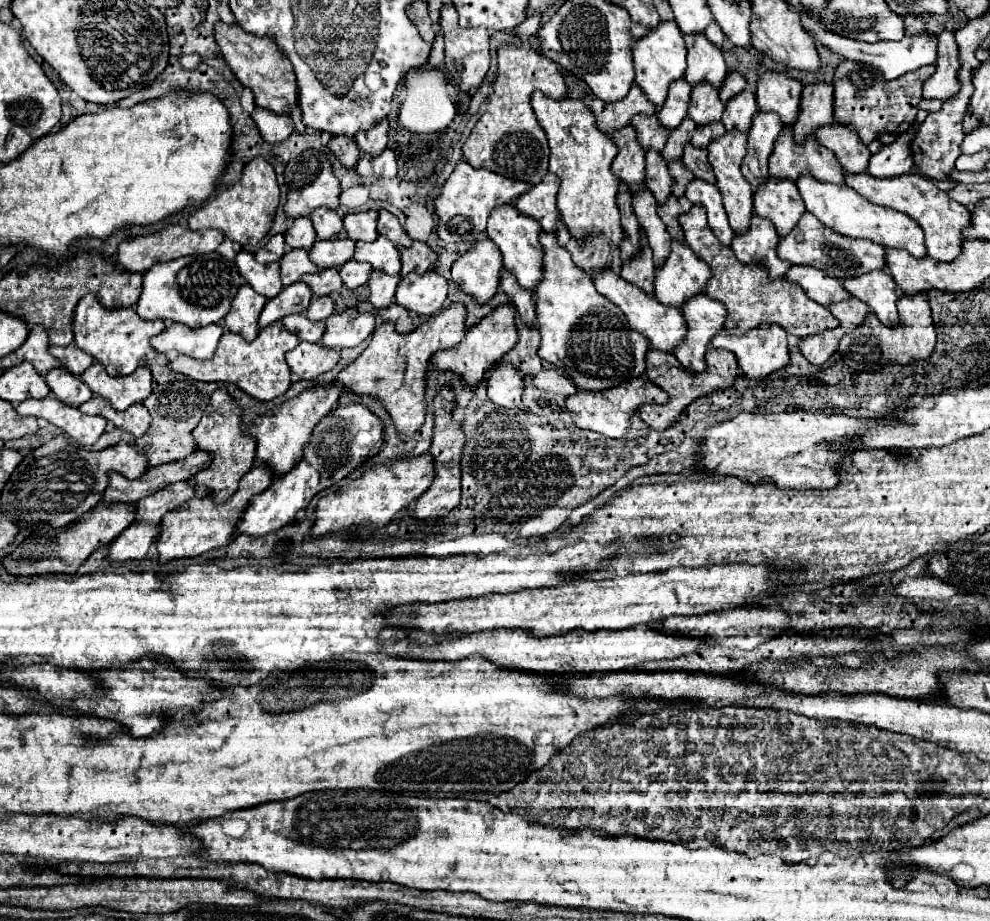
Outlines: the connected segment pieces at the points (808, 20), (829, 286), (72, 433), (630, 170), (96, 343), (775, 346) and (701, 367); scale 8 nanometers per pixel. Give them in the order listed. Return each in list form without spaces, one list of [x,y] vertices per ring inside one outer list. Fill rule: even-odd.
[[[804,11],[800,13],[800,23],[802,27],[812,35],[816,37],[826,49],[830,49],[832,53],[844,57],[844,59],[850,59],[850,61],[858,61],[858,63],[868,63],[872,67],[876,67],[884,79],[896,79],[908,71],[916,71],[924,65],[934,65],[936,63],[936,53],[938,53],[938,37],[936,35],[930,35],[928,31],[926,33],[918,33],[918,35],[912,35],[912,37],[904,37],[900,41],[878,41],[878,43],[866,43],[866,41],[856,41],[856,39],[846,39],[846,37],[840,37],[836,35],[834,31],[830,31],[816,15],[804,15]]]
[[[792,267],[786,279],[800,285],[812,301],[824,307],[830,307],[832,303],[840,303],[842,299],[850,297],[850,293],[842,287],[838,279],[832,279],[830,275],[824,275],[822,271],[816,271],[812,267]]]
[[[46,397],[40,401],[26,399],[18,405],[16,411],[22,417],[34,415],[34,417],[42,417],[50,421],[52,425],[60,427],[76,445],[94,445],[106,429],[104,417],[84,415],[76,407],[68,407],[66,403],[60,403],[56,397]]]
[[[632,125],[624,127],[624,131],[618,131],[612,135],[612,141],[618,147],[618,155],[612,161],[612,173],[628,187],[628,191],[634,195],[644,187],[644,151],[636,141],[636,131]]]
[[[86,295],[76,305],[76,313],[72,319],[72,333],[74,343],[78,349],[92,355],[98,363],[102,363],[112,377],[124,377],[138,369],[140,359],[152,351],[150,339],[166,329],[164,321],[144,321],[138,317],[138,313],[128,309],[104,309],[96,295]]]
[[[780,325],[758,327],[744,337],[720,333],[712,347],[732,351],[748,379],[764,379],[790,363],[786,331]]]
[[[696,295],[688,307],[682,311],[688,323],[688,339],[676,347],[676,359],[690,371],[706,371],[706,351],[710,341],[724,331],[726,321],[726,307],[718,301],[712,301],[708,295]]]

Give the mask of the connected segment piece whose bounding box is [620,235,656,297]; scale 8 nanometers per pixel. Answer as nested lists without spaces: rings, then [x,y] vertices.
[[[642,235],[642,251],[638,257],[630,259],[622,265],[620,277],[624,277],[628,283],[640,287],[646,295],[654,295],[654,263],[652,263],[652,251]]]

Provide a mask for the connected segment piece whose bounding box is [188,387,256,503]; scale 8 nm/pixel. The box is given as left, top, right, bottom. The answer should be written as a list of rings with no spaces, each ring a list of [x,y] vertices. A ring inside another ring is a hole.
[[[224,387],[216,389],[210,397],[210,403],[198,423],[198,427],[192,431],[192,437],[196,441],[196,447],[200,451],[206,451],[212,455],[212,463],[208,469],[196,473],[192,479],[188,479],[188,485],[204,485],[210,489],[210,497],[214,503],[224,503],[232,497],[232,493],[238,487],[238,479],[246,475],[254,465],[254,439],[246,439],[246,435],[240,429],[240,407],[230,399],[230,395],[224,391]]]

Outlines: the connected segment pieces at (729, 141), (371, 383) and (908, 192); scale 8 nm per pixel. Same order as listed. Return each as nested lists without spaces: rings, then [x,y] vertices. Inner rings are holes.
[[[730,131],[726,135],[722,135],[718,141],[712,141],[712,145],[708,147],[708,161],[714,169],[716,175],[716,185],[722,193],[722,201],[724,201],[724,209],[728,213],[728,221],[730,227],[734,229],[736,235],[742,235],[748,231],[750,227],[750,219],[754,215],[754,207],[752,207],[752,197],[754,191],[750,187],[750,183],[744,179],[744,175],[740,173],[740,163],[746,155],[746,135],[740,131]]]
[[[450,305],[438,315],[432,315],[428,321],[420,323],[408,335],[396,333],[392,323],[380,323],[372,333],[368,347],[358,355],[356,361],[352,361],[348,367],[344,367],[338,373],[336,383],[344,387],[344,393],[360,397],[368,395],[380,401],[382,407],[392,417],[398,437],[410,439],[424,423],[424,413],[426,413],[424,385],[426,385],[426,371],[430,357],[436,351],[458,345],[464,339],[464,333],[466,333],[464,307],[460,305]]]
[[[844,173],[844,177],[846,177],[844,179],[846,185],[852,187],[854,191],[858,191],[862,197],[866,197],[870,203],[892,207],[896,211],[910,215],[914,221],[918,221],[926,233],[928,257],[942,261],[942,263],[950,263],[960,255],[962,241],[964,241],[962,231],[972,225],[972,213],[970,213],[970,209],[962,207],[960,203],[948,199],[948,195],[944,191],[940,191],[934,185],[934,181],[924,179],[922,175],[914,175],[914,173],[906,173],[896,179],[876,179],[870,173],[868,175]]]

